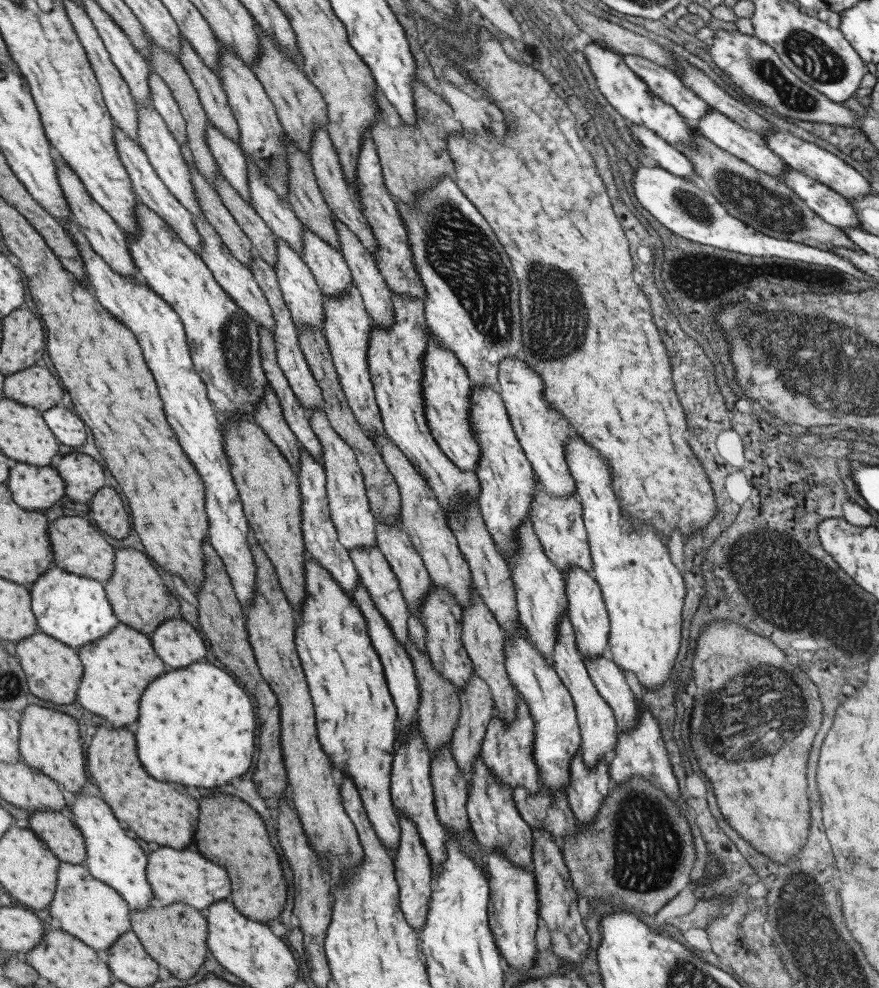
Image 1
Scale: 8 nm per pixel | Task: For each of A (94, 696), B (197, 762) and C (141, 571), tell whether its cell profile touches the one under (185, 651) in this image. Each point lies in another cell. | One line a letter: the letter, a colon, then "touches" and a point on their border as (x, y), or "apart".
A: touches (155, 653)
B: touches (186, 665)
C: touches (162, 621)

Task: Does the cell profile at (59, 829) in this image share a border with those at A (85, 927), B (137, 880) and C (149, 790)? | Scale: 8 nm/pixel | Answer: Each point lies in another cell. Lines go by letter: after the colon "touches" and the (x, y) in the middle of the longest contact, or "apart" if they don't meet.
A: touches (71, 863)
B: touches (82, 839)
C: apart

